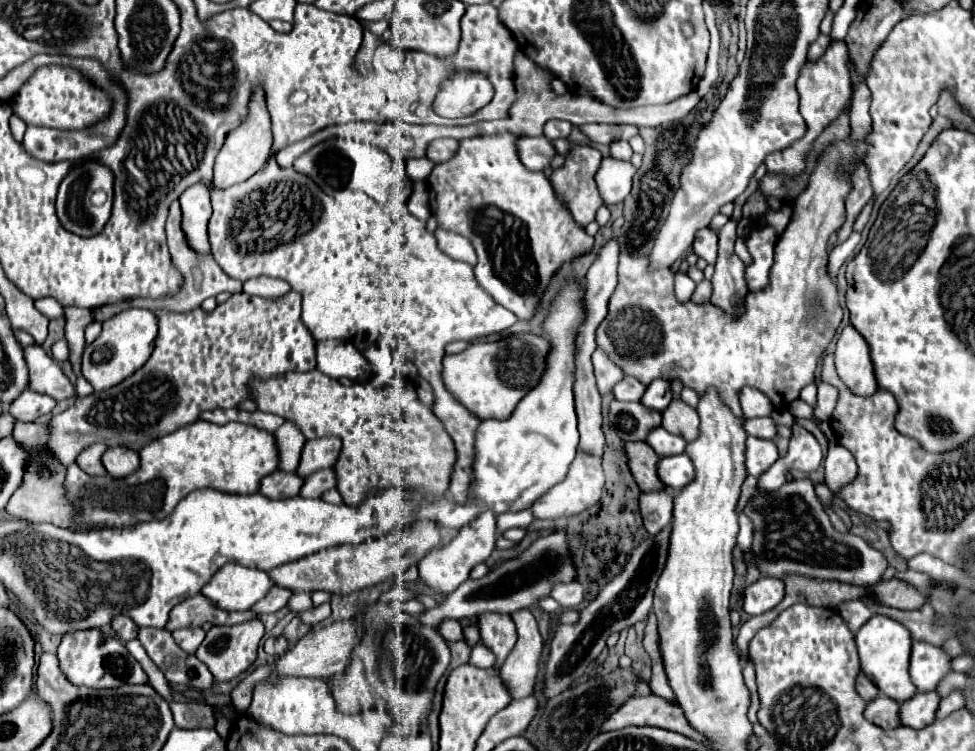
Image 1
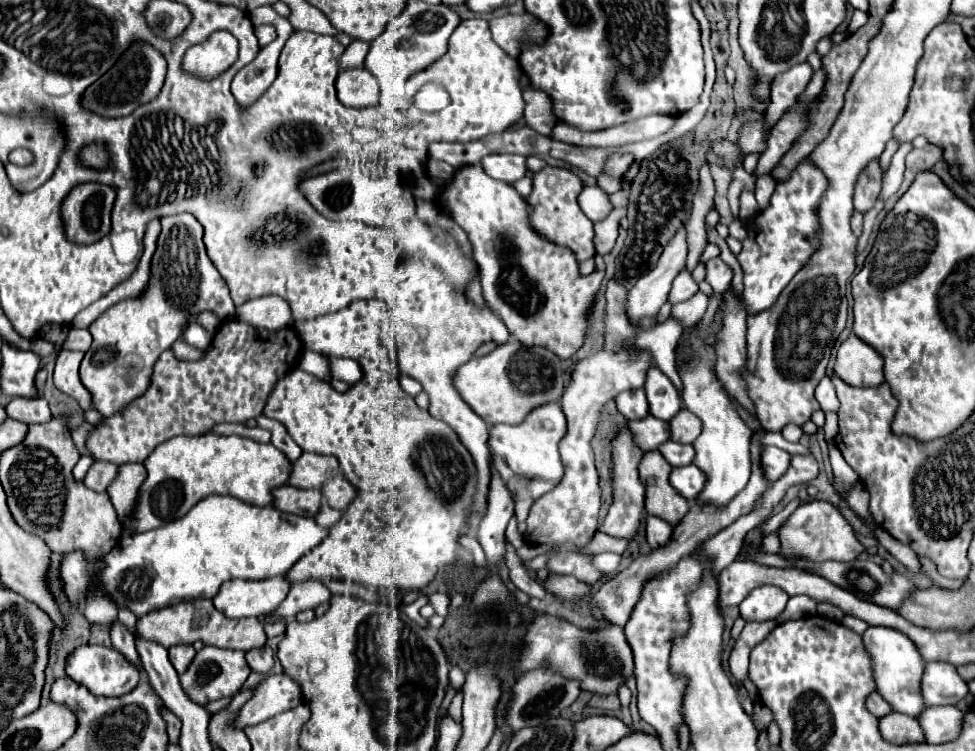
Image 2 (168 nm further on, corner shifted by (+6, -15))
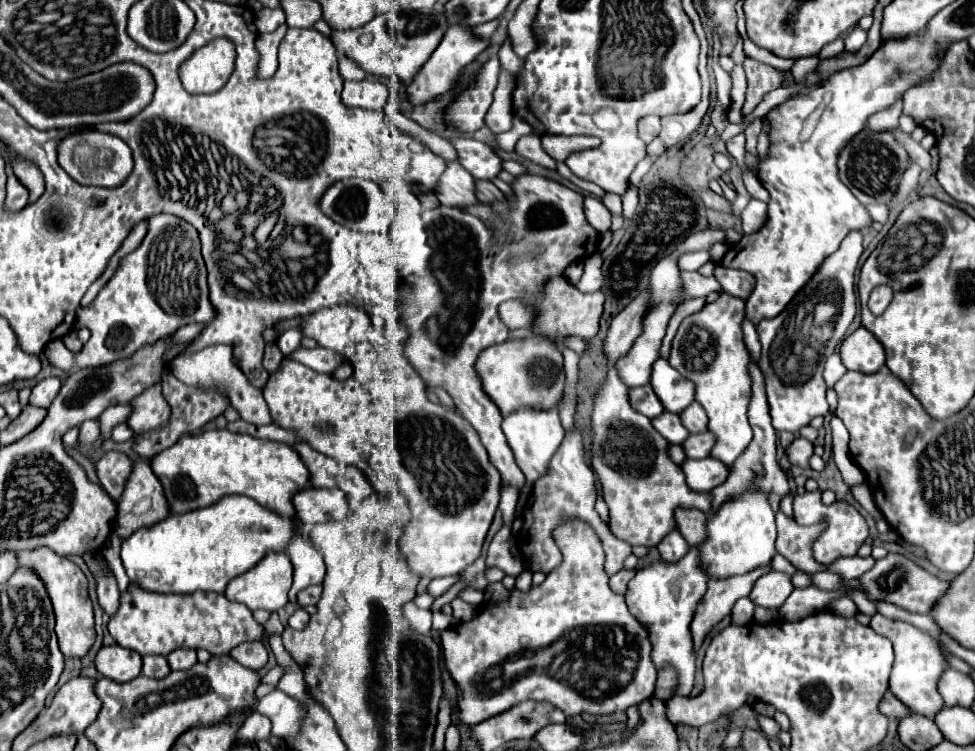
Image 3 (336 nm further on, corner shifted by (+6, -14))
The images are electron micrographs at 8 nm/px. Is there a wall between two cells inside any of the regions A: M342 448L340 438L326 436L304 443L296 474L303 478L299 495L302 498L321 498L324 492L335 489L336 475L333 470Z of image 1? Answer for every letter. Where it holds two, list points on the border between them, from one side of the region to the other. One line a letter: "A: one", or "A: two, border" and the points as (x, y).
A: two, border (332, 468), (325, 467), (314, 471), (303, 479)

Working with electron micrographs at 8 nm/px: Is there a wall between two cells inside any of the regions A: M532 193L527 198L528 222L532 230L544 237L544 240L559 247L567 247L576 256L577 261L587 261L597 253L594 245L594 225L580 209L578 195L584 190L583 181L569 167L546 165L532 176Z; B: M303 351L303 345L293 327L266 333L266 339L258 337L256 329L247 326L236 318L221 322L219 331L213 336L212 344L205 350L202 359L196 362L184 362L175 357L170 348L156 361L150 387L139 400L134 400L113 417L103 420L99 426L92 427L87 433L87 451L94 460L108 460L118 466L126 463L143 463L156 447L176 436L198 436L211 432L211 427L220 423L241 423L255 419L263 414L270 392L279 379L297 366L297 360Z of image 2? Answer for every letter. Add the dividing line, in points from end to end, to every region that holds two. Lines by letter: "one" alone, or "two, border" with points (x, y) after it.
A: one
B: one

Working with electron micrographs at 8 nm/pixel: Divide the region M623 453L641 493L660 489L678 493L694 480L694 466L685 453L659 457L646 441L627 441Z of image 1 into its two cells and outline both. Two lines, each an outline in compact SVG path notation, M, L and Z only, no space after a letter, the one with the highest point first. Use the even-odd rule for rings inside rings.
M627 441L623 448L627 467L638 485L640 492L663 489L657 475L657 464L661 457L646 444L646 441Z
M685 453L665 456L658 461L657 475L663 489L678 493L694 480L694 466Z

